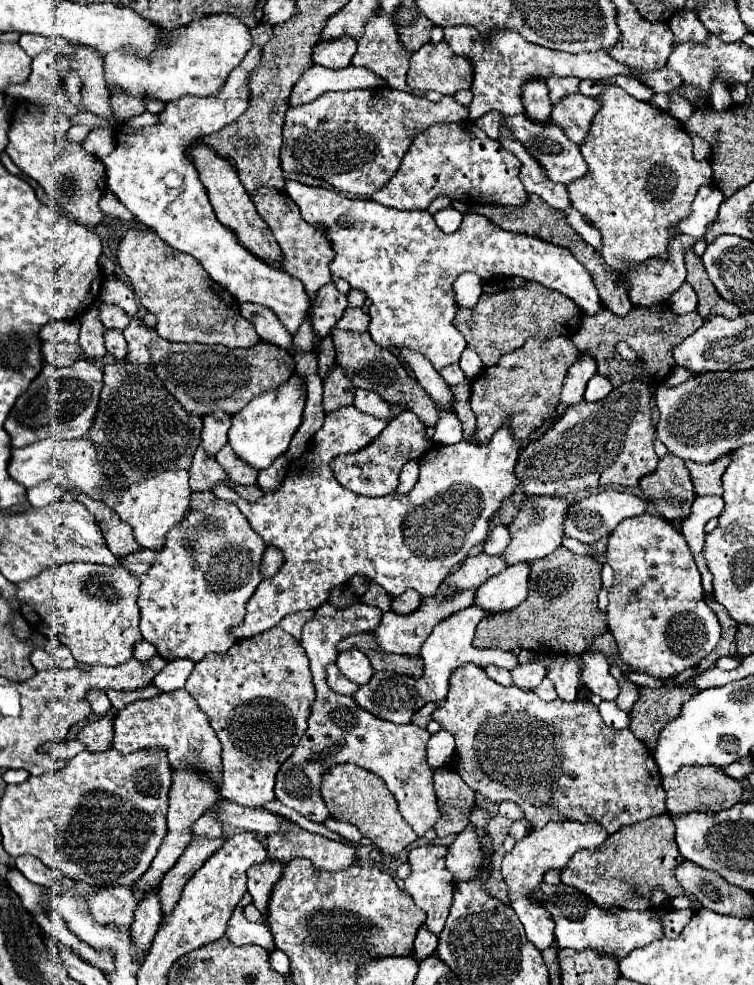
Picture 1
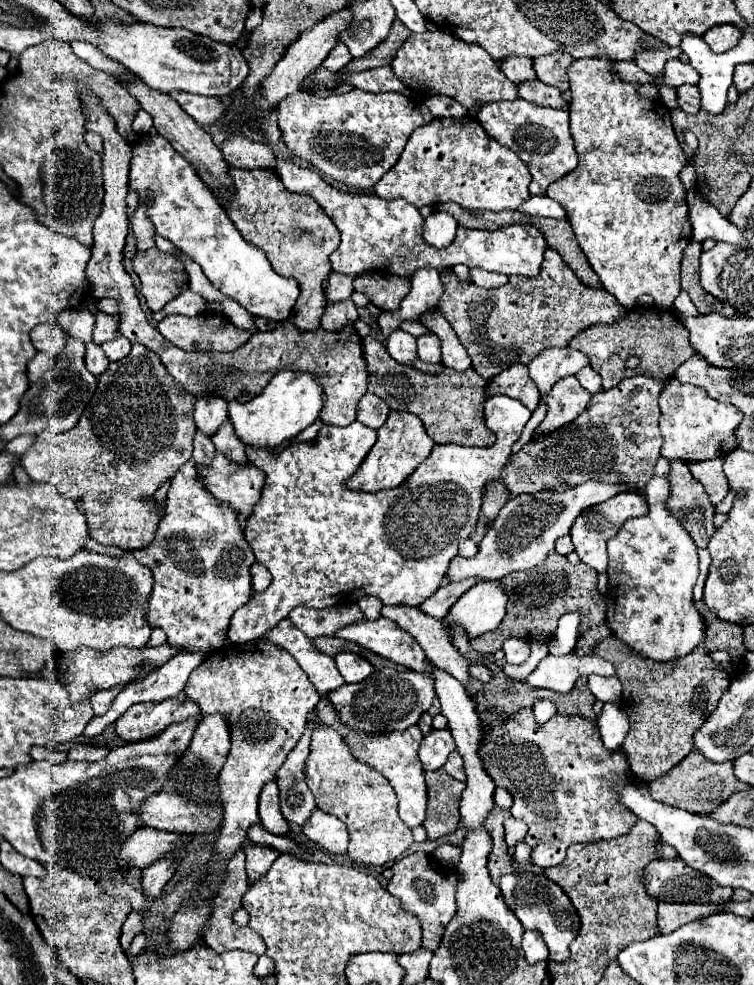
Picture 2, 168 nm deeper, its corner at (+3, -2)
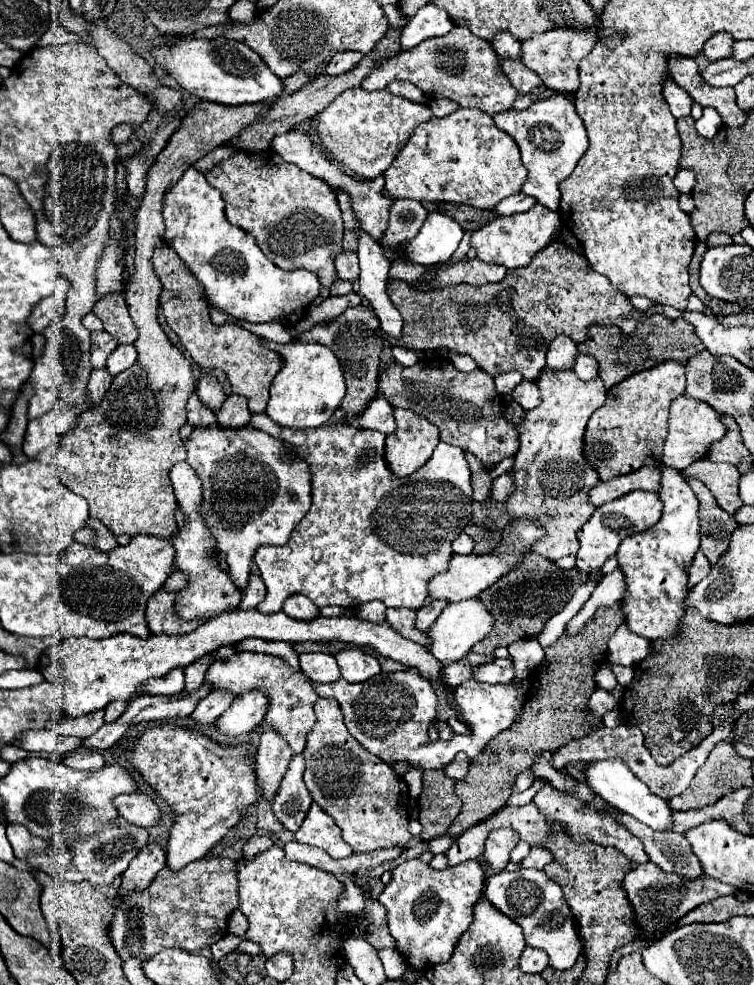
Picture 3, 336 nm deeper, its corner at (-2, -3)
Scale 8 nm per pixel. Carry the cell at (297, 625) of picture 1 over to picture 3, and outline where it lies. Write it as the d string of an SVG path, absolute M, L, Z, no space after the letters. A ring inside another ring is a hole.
M301 653L299 663L303 673L317 683L333 683L341 677L341 671L333 655L327 653Z

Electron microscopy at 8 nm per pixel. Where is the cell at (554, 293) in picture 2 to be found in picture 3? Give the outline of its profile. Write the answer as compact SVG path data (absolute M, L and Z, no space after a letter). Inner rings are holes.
M557 241L549 243L541 253L537 253L531 265L507 271L507 277L499 283L487 283L483 287L461 283L453 287L417 291L413 285L395 279L387 283L387 289L393 305L397 305L403 317L403 337L401 341L389 341L391 345L405 345L407 349L417 351L447 347L449 351L469 353L475 363L493 377L509 371L519 371L525 379L531 381L537 379L541 367L545 365L545 353L557 335L565 333L575 343L583 343L587 339L589 325L603 319L627 319L633 311L629 297L615 289L605 279L605 275L595 273L583 255Z

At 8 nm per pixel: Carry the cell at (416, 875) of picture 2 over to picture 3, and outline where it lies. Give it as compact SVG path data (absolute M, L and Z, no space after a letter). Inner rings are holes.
M415 857L395 867L391 875L379 901L389 913L389 933L397 941L397 951L413 967L449 961L455 943L473 919L473 903L481 897L481 887L485 885L481 865L477 861L463 861L461 865L437 871Z

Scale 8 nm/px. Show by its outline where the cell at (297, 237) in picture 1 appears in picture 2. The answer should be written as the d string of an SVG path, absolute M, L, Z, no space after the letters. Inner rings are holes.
M230 166L228 174L234 182L234 196L220 198L222 208L242 232L242 238L266 252L266 258L280 276L292 276L298 280L300 296L290 314L290 322L300 330L318 328L320 312L324 312L326 304L322 282L332 272L330 254L340 244L338 228L316 200L286 190L278 172L272 168L242 170Z

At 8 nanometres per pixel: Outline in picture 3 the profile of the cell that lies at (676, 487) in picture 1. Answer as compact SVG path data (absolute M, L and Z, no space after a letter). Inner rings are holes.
M685 477L689 487L693 489L697 501L699 501L699 521L701 521L701 551L707 555L711 565L719 559L719 555L727 549L727 543L731 539L733 529L737 527L731 513L725 513L713 493L701 485L701 481Z

